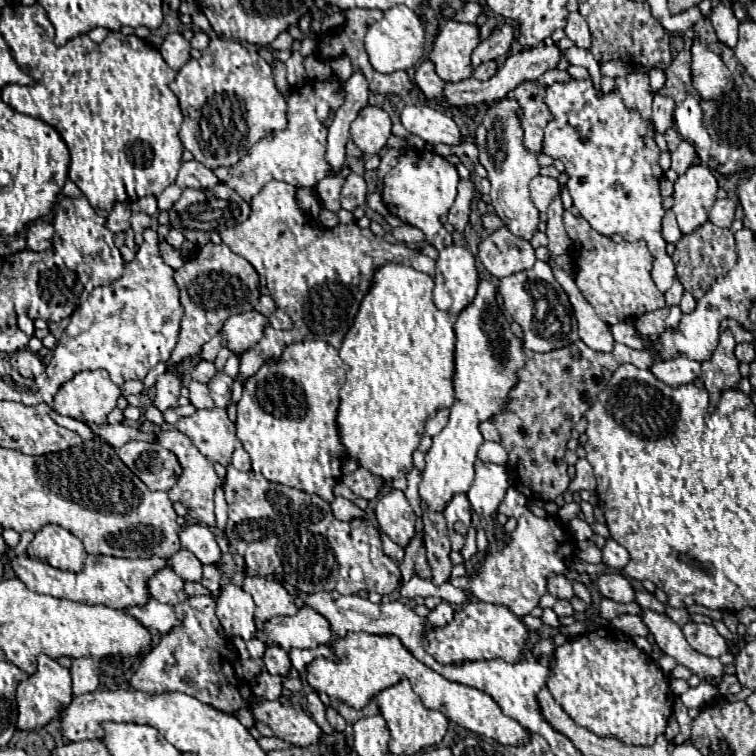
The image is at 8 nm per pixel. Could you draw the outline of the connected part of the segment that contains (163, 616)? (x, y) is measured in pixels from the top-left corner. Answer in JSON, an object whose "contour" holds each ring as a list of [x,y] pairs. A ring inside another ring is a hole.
{"contour":[[[150,598],[150,600],[148,600],[146,604],[142,604],[142,606],[126,608],[124,612],[130,614],[130,616],[134,616],[142,626],[152,628],[152,630],[156,630],[156,632],[160,632],[160,634],[168,632],[172,626],[178,624],[172,606],[170,606],[170,604],[162,604],[162,602],[158,602],[156,598]]]}

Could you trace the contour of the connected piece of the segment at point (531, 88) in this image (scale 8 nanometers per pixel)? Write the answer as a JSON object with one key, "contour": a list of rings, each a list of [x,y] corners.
{"contour":[[[524,82],[522,86],[514,88],[508,96],[516,98],[520,102],[520,114],[522,114],[522,126],[524,126],[524,142],[528,150],[540,152],[542,142],[542,126],[550,120],[550,112],[546,110],[546,104],[542,102],[542,90],[536,82]]]}

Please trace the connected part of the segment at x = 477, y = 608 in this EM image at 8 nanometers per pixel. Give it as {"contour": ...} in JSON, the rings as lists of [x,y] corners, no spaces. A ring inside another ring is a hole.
{"contour":[[[470,600],[466,606],[456,610],[454,620],[430,634],[430,654],[442,664],[470,660],[494,660],[506,658],[506,662],[518,662],[522,644],[528,636],[526,626],[506,606],[496,606],[480,600]]]}

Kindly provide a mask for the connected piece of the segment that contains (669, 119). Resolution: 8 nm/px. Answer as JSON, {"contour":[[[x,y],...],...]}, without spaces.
{"contour":[[[654,94],[654,104],[652,104],[652,122],[656,132],[664,134],[668,128],[674,124],[674,100],[662,94]]]}

